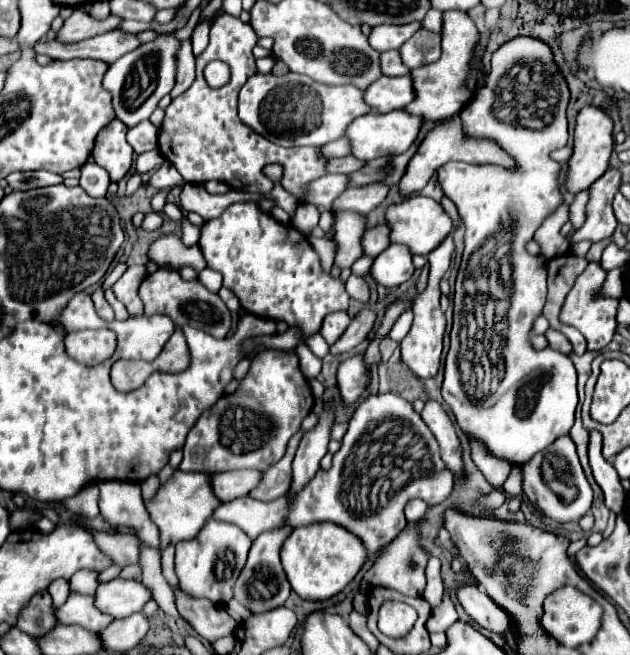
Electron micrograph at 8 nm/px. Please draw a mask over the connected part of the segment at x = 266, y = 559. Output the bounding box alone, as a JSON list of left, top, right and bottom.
[234,528,292,614]

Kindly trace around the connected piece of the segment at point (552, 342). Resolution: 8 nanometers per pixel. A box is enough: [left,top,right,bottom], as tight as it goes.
[546,330,572,354]

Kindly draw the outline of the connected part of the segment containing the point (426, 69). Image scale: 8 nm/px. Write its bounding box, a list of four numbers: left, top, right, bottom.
[404,10,478,122]

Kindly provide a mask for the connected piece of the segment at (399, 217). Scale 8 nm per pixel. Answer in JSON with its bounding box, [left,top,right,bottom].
[384,196,452,256]

